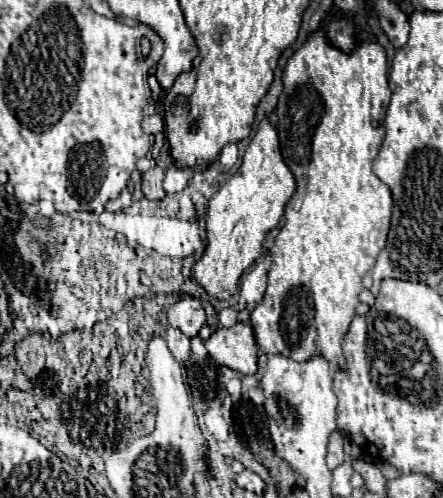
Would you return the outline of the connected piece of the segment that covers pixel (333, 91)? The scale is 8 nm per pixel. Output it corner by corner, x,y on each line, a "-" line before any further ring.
317,32
315,36
311,36
289,60
285,72
283,72
283,92
279,96
277,108
273,112
273,124
279,130
279,138
281,138
281,148
283,148
283,158
287,162
287,166
293,170
295,180
297,180
297,190
291,196
291,200
285,206
285,224
279,230
277,238
275,238
275,246
271,248
271,268
269,268
269,282
267,282
267,292
263,296
263,300
255,306
255,310
251,312
251,324
255,330
255,338
259,348
265,354
281,354
281,356
291,356
291,352
295,350
295,362
303,362
303,360
311,360
315,356
323,356
325,360
329,360
333,366
343,368
343,352
341,352
341,342
345,332
349,330
351,320
355,318
355,308
359,304
359,292
363,290
361,278
375,266
375,258
377,254
385,248
387,242
387,232
389,232
389,222
391,222
391,208
393,208
393,200
391,200
391,190
373,174
371,166
375,156
379,154
379,148
383,144
383,136
385,136
385,110
387,104
391,100
391,90
387,86
387,58
385,58
385,50
379,46
379,42
371,40
367,32
359,32
359,44
355,48
353,54
343,54
341,50
333,48
327,38
325,32

